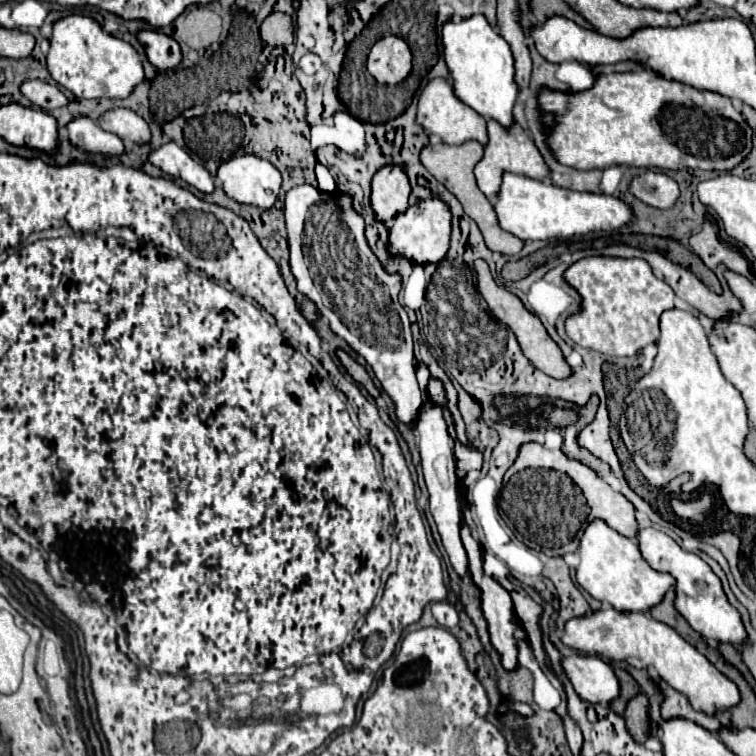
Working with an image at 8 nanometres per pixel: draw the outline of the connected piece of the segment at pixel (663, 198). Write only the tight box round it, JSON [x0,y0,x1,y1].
[629,169,679,209]

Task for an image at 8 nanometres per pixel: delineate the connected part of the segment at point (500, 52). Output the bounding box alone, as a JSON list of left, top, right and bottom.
[443,15,517,127]

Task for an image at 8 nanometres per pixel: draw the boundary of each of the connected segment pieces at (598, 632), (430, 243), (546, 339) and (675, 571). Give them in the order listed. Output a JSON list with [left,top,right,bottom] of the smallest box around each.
[[561,607,739,715],[387,199,451,265],[473,259,571,379],[637,527,747,643]]

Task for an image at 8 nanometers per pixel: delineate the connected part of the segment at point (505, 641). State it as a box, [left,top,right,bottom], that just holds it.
[461,525,519,671]

